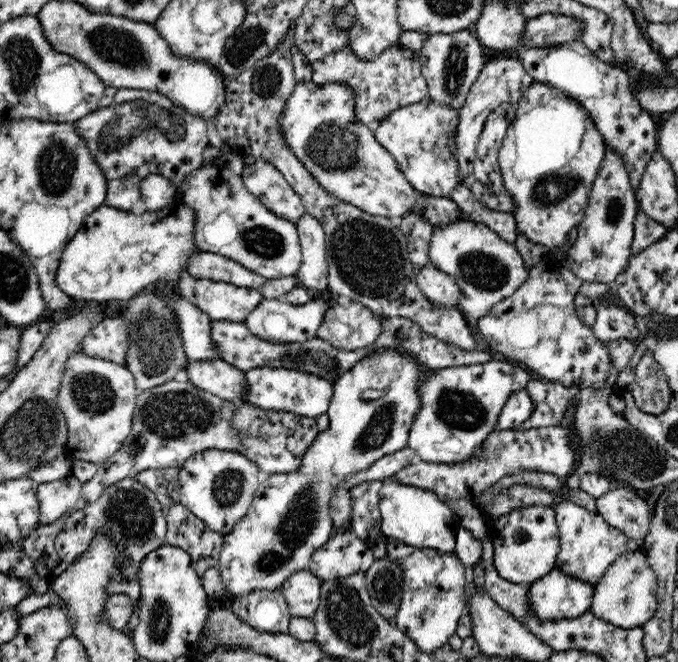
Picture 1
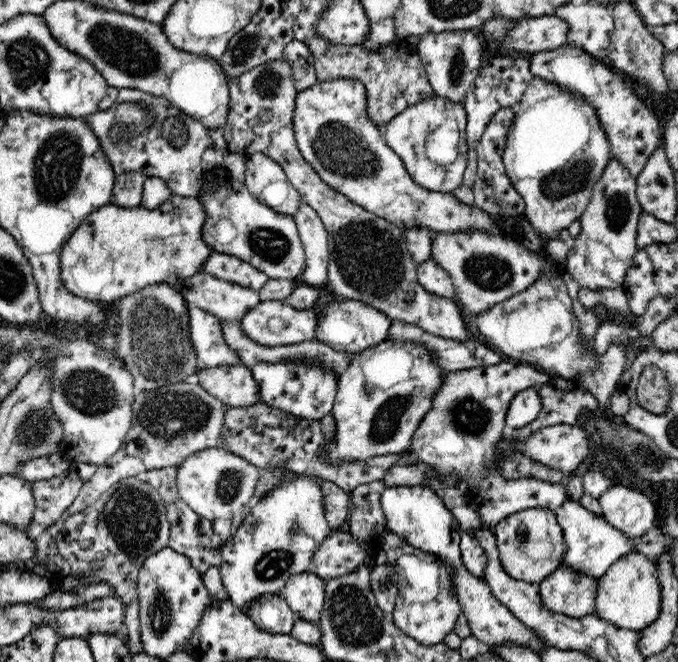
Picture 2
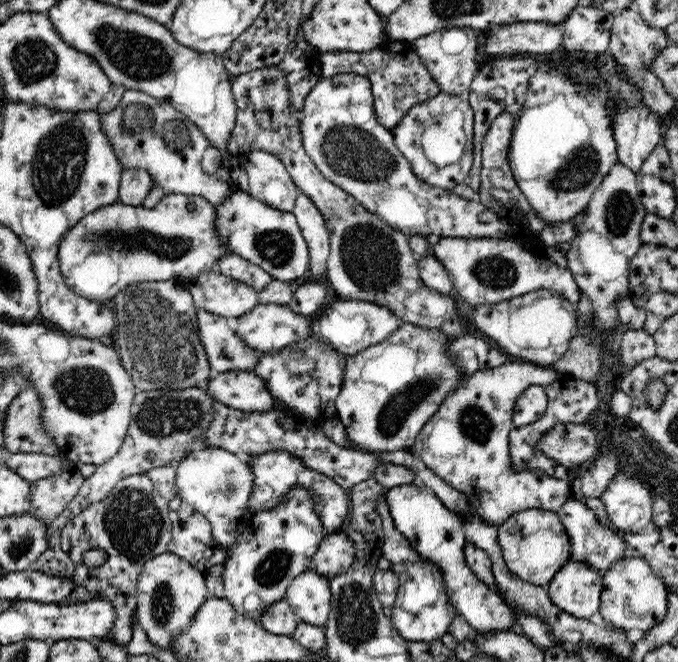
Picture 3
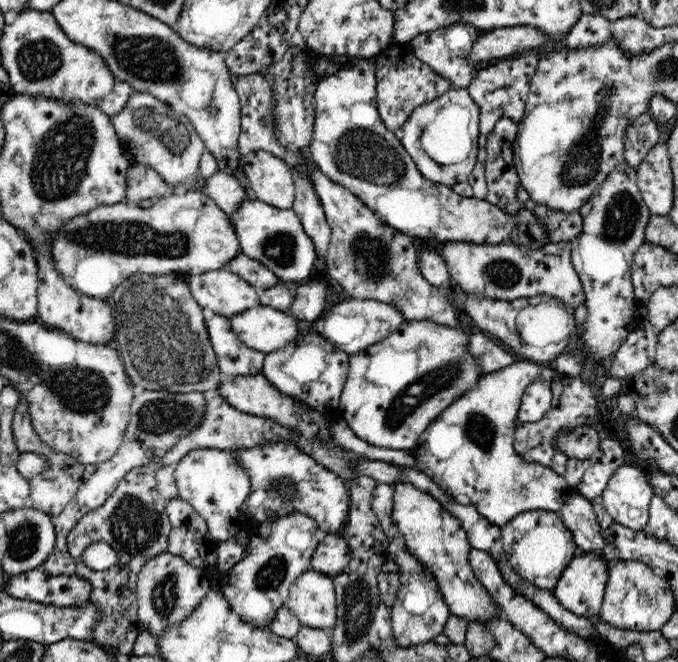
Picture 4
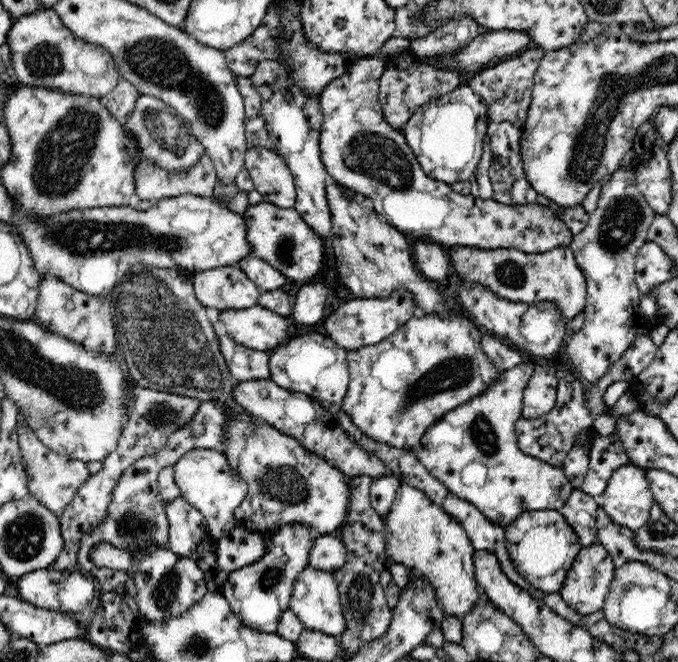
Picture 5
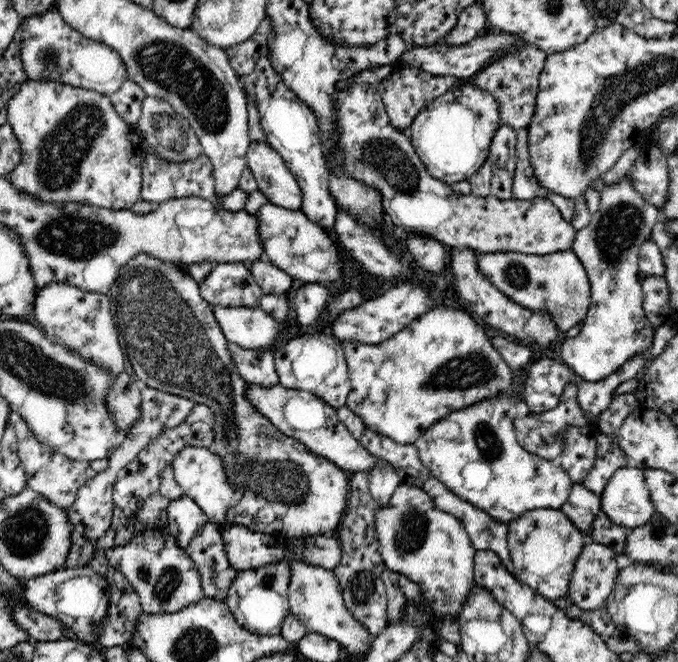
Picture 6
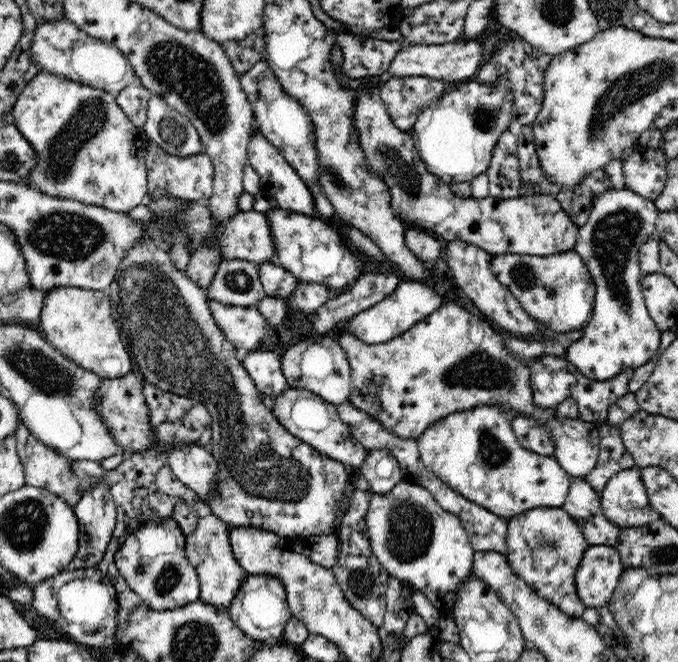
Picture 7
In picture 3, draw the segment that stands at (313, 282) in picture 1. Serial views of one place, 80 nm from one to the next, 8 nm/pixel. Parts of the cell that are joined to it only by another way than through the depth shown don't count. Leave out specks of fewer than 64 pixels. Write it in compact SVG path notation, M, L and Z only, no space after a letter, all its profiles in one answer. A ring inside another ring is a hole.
M300 192L295 203L293 213L309 254L307 268L316 282L320 277L326 276L327 260L331 251L326 219L304 193Z

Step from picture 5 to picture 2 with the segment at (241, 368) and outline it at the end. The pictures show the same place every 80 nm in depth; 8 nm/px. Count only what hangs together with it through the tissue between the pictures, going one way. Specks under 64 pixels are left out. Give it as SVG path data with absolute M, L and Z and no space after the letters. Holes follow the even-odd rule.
M187 301L186 315L190 323L190 343L196 353L196 365L199 368L224 364L240 365L240 359L222 337L220 320L216 316Z

